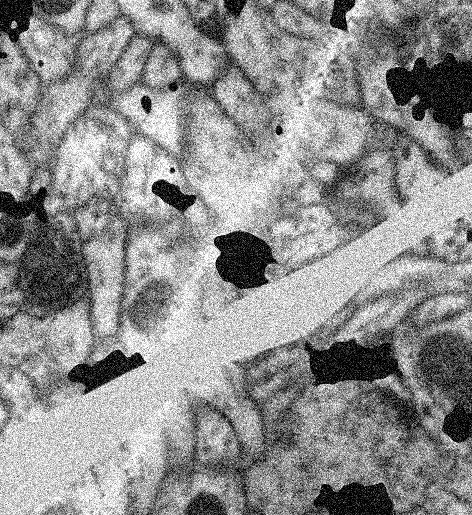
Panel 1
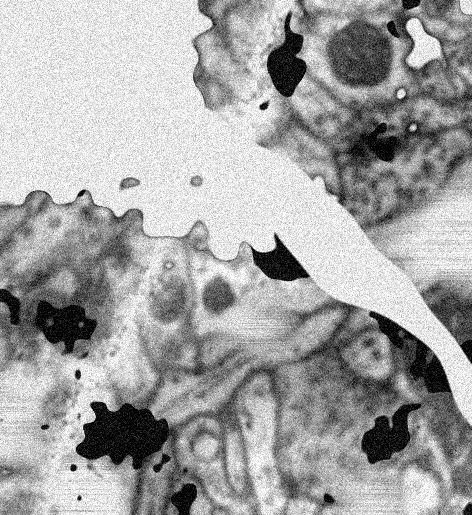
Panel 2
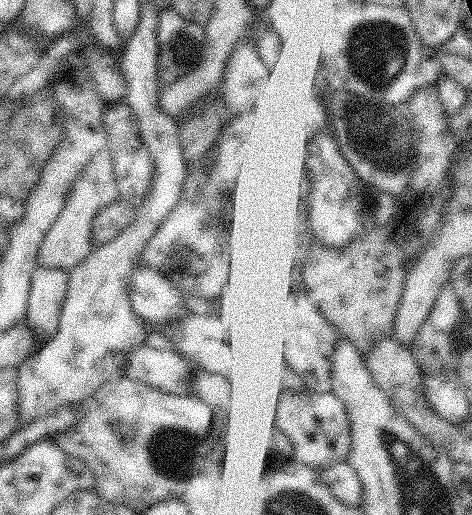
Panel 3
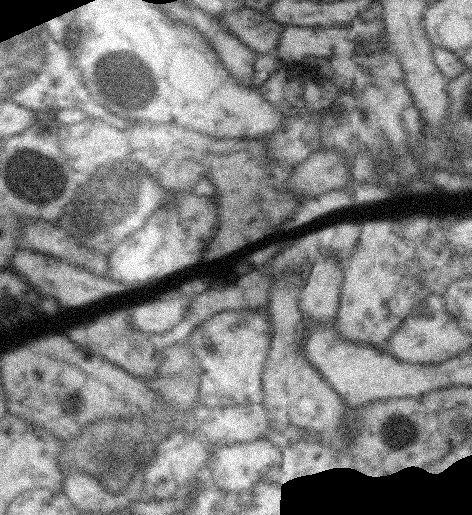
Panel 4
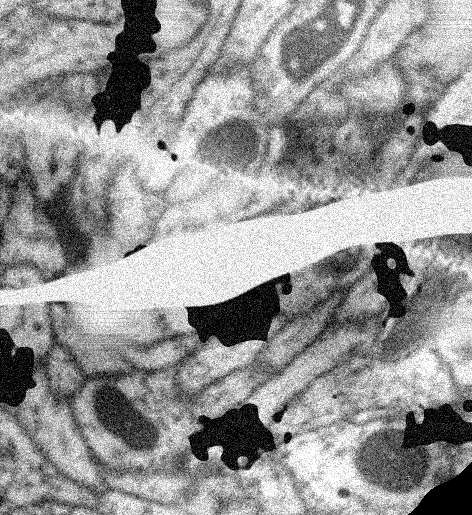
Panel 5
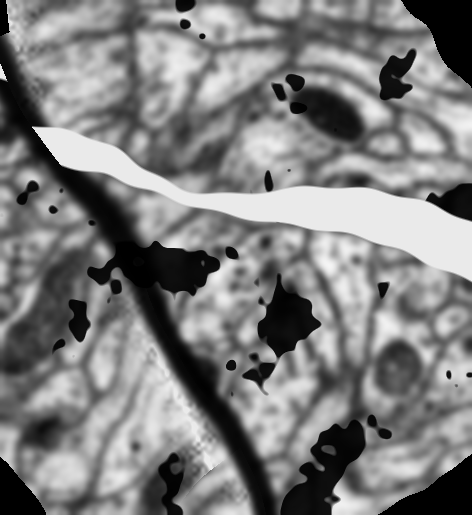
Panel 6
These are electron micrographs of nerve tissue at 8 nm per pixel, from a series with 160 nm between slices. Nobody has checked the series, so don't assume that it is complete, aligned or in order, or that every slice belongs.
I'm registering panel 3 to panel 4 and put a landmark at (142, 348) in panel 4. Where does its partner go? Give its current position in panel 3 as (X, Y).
(114, 177)

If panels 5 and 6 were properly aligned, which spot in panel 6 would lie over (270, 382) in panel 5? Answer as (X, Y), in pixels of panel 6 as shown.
(150, 201)

